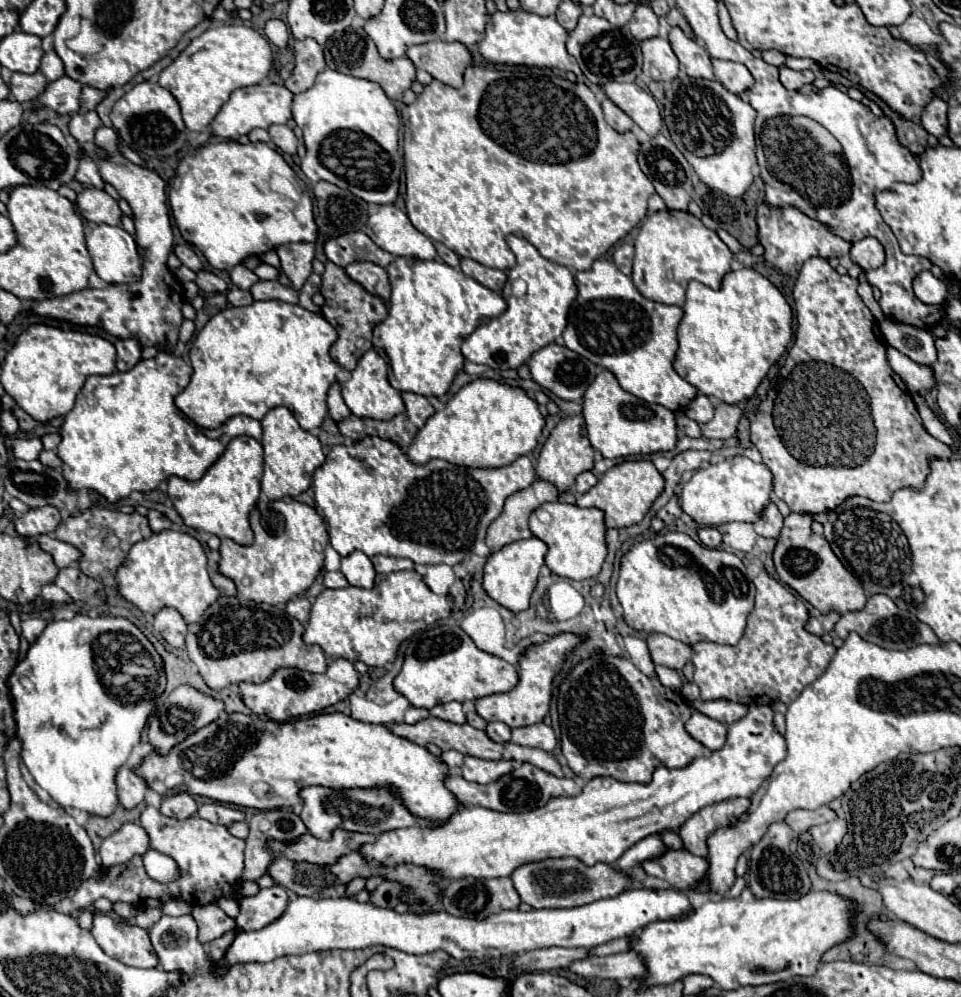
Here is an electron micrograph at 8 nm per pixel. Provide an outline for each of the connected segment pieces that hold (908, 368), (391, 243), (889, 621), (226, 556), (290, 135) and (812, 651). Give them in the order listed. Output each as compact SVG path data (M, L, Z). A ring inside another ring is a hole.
M888 347L888 363L894 369L894 373L900 375L900 379L906 383L906 387L912 395L924 397L932 387L936 387L934 371L930 365L914 363L910 357L896 351L894 347Z
M382 205L366 223L366 235L394 257L434 259L436 249L432 241L422 235L404 211L394 205Z
M872 595L862 611L852 611L852 613L842 615L834 627L834 633L840 639L846 639L850 631L856 631L862 639L874 645L880 645L884 649L910 649L910 647L918 647L924 643L926 645L942 643L926 623L920 623L920 619L916 619L916 615L912 615L910 611L898 609L896 603L886 595Z
M294 499L260 501L250 513L254 543L250 547L236 545L230 539L220 543L218 569L232 579L238 593L256 603L286 605L302 595L316 579L324 565L324 549L328 545L328 529L322 515Z
M272 125L272 127L268 127L268 133L272 137L272 143L278 149L282 149L288 155L296 153L298 139L296 139L296 135L294 135L294 131L290 127L286 127L286 125Z
M766 571L754 577L754 585L756 605L748 615L748 625L738 645L692 645L690 663L694 665L694 683L706 701L728 699L742 705L770 705L780 701L788 705L808 683L816 681L828 669L836 653L834 645L826 645L820 637L806 631L810 615L798 593L786 589Z

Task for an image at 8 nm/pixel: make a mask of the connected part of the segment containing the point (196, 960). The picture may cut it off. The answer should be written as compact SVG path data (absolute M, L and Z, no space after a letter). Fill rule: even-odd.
M162 915L158 923L154 923L148 931L150 935L150 941L152 941L152 947L160 959L160 965L164 971L178 971L182 973L182 981L188 981L194 977L194 973L206 965L206 959L208 959L208 953L204 951L204 947L200 945L198 937L198 927L192 919L192 915L182 915L182 917L168 917L168 915Z

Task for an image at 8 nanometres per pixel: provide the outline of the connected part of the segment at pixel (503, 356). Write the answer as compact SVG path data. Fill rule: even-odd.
M508 235L506 243L516 255L516 267L508 271L508 281L502 289L508 309L490 323L480 325L462 343L462 355L466 361L486 365L494 371L518 369L534 351L546 347L548 343L556 343L566 329L570 303L576 299L574 273L568 267L544 259L538 249L522 237Z

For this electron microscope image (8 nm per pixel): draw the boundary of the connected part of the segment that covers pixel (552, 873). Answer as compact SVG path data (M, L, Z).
M546 859L532 865L522 865L512 873L512 881L516 891L520 893L520 899L534 909L568 909L568 907L580 907L584 903L592 903L596 899L606 899L612 895L620 895L626 885L632 881L632 877L616 871L612 865L598 863L592 867L586 867L578 859Z

